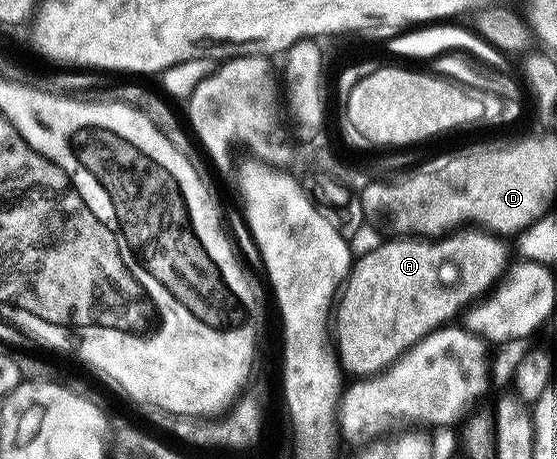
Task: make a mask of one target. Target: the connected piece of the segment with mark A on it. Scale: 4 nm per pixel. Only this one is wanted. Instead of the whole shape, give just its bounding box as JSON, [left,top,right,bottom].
[332,227,507,375]

